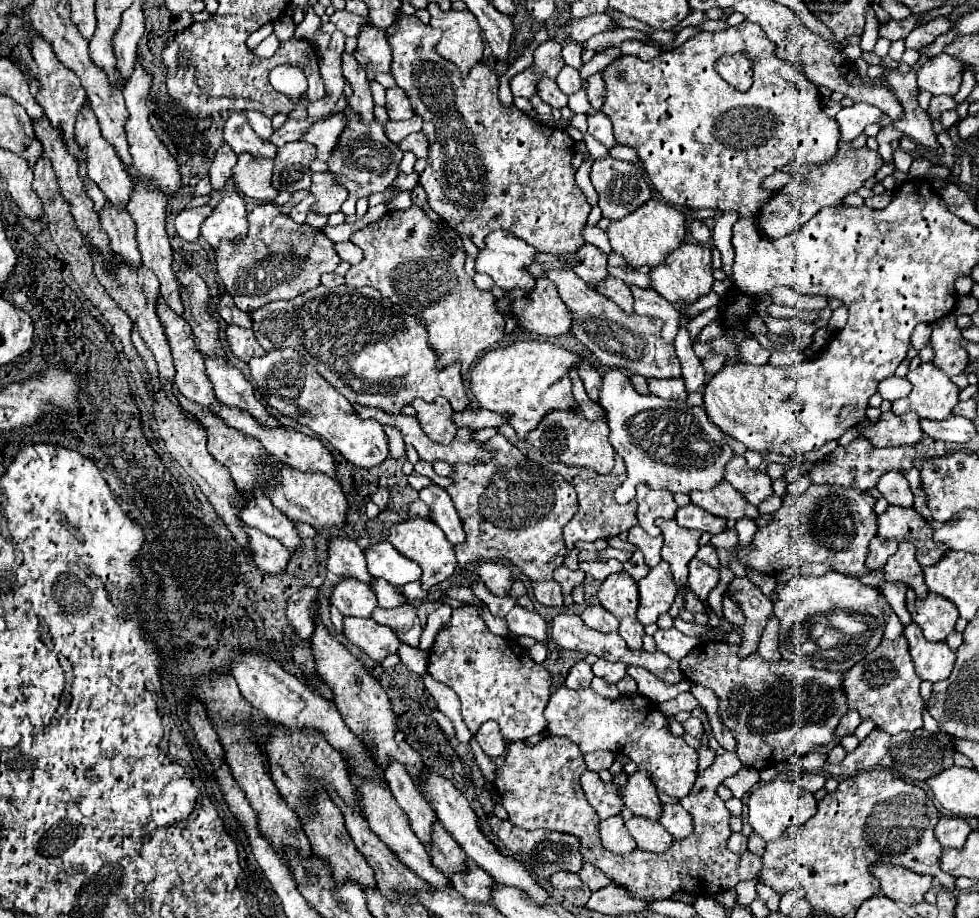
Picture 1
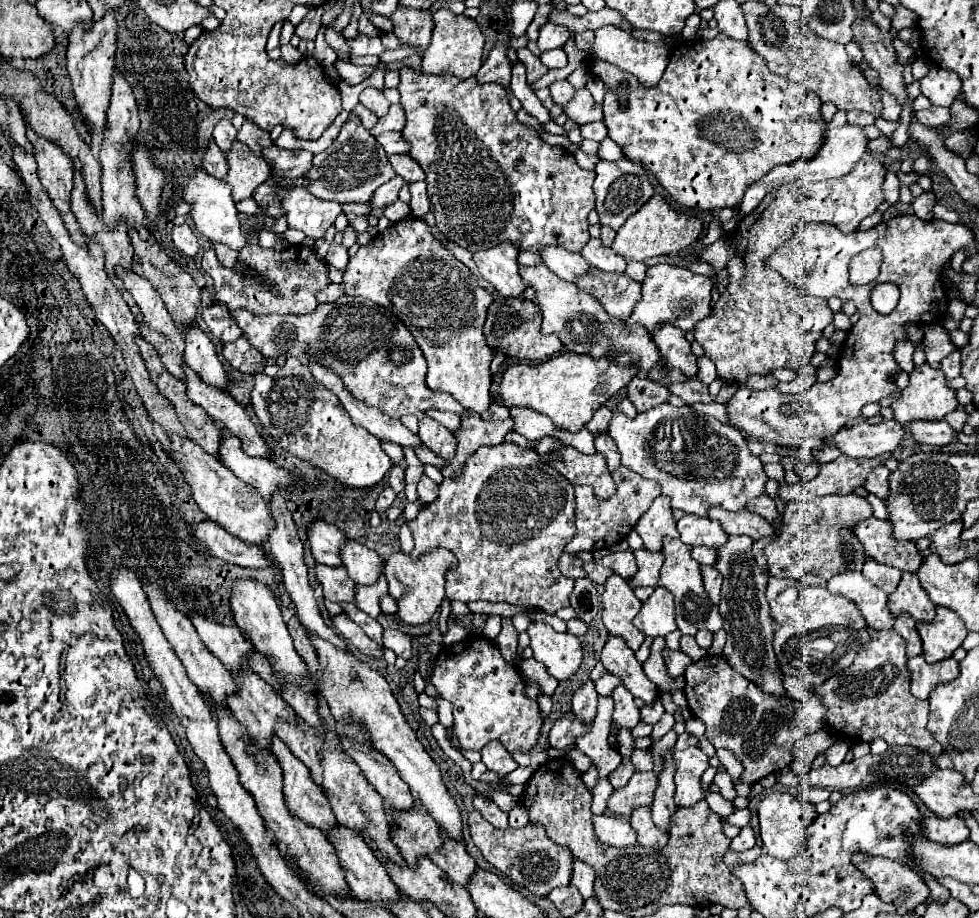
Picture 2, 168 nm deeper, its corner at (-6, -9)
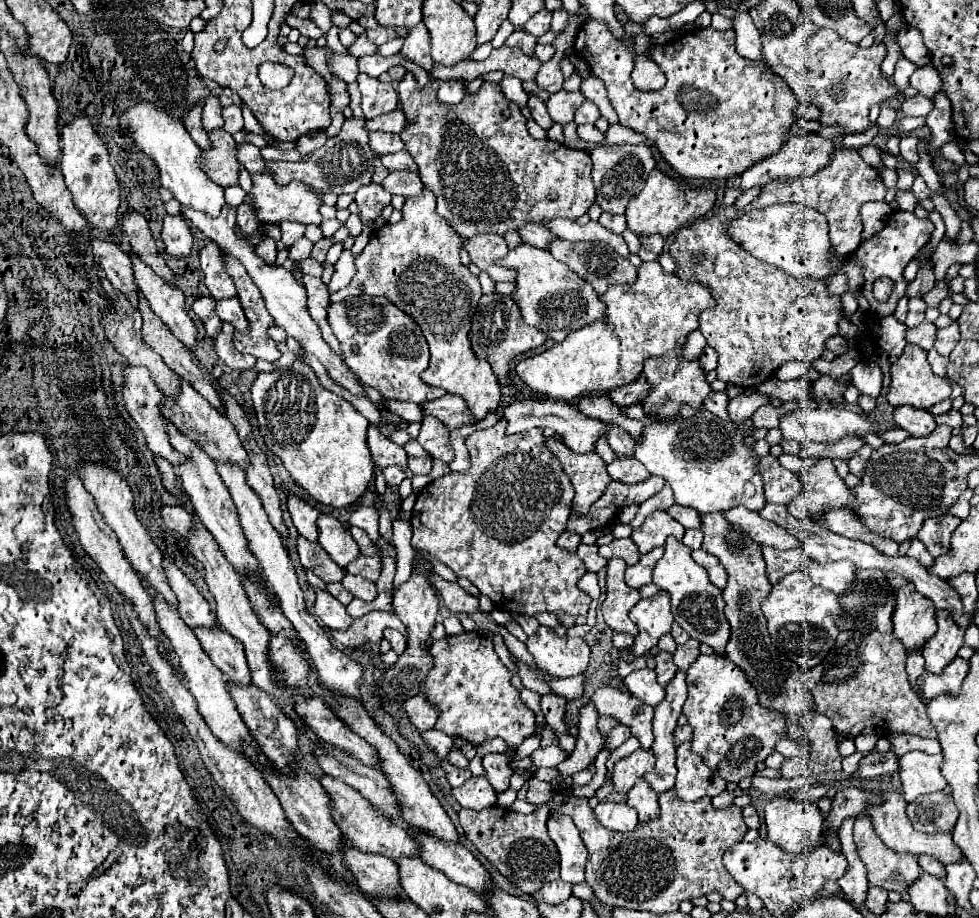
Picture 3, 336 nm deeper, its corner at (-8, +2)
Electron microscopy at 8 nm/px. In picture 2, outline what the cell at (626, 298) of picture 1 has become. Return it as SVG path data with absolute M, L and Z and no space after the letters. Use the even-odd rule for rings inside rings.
M589 267L589 271L581 275L581 279L573 279L573 283L591 293L609 315L619 319L627 319L635 303L641 299L641 285L625 273L607 273Z

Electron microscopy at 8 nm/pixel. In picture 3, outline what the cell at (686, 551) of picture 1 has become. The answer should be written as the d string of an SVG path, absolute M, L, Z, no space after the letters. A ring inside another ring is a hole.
M669 536L665 544L665 554L653 570L653 582L671 594L671 612L675 616L675 622L691 638L709 644L719 656L725 656L723 644L727 644L729 640L729 624L723 616L725 602L721 598L721 590L709 582L705 568L691 558L691 550L681 540Z

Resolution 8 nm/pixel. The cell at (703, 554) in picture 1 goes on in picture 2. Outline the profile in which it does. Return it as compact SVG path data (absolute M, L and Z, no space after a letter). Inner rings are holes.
M693 547L691 557L701 565L715 565L717 551L713 547Z

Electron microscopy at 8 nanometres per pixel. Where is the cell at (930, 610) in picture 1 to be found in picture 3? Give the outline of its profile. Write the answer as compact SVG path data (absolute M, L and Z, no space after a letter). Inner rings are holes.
M937 610L937 624L937 634L931 636L923 648L925 668L931 672L943 670L949 664L949 660L957 656L957 650L963 646L963 630L957 626L951 612Z

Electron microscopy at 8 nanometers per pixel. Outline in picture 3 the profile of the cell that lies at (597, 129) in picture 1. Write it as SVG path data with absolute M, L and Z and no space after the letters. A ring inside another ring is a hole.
M585 100L575 112L575 124L595 124L599 118L601 118L599 108L589 100Z

